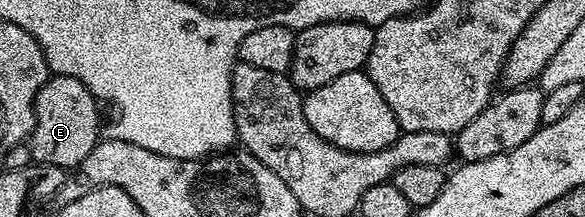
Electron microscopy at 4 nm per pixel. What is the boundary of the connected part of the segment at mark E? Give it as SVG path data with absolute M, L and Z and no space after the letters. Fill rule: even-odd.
M52 75L44 84L36 98L36 124L30 136L32 158L37 164L49 163L55 167L65 169L79 168L80 163L88 156L90 149L94 149L101 138L100 111L96 96L82 85L78 77L66 77L65 75Z

